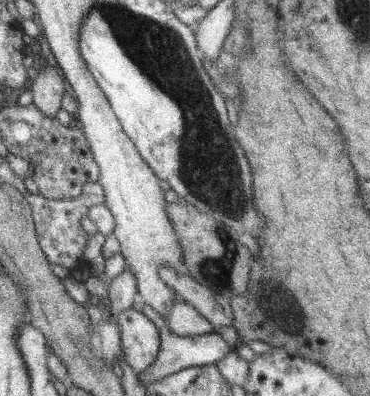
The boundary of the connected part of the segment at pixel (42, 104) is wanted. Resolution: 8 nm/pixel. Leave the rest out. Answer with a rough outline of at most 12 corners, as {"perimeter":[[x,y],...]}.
{"perimeter":[[38,66],[33,105],[55,118],[65,95],[60,68]]}

